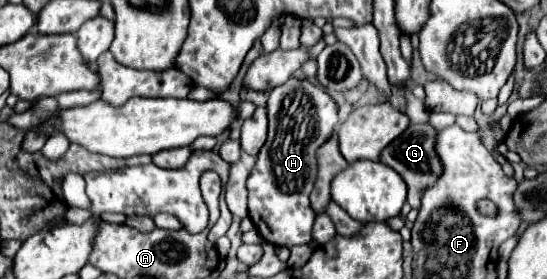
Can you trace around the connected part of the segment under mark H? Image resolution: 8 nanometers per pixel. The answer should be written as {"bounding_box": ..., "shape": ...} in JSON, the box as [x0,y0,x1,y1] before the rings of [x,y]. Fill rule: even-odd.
{"bounding_box":[247,78,339,248],"shape":[[[289,78],[289,82],[271,90],[267,110],[269,110],[269,138],[257,156],[257,164],[255,164],[253,172],[247,178],[249,218],[255,226],[255,230],[261,234],[261,238],[267,240],[269,244],[285,246],[285,248],[291,248],[295,244],[309,244],[313,218],[315,218],[315,212],[309,206],[309,194],[311,194],[315,178],[317,178],[315,154],[317,154],[317,148],[321,146],[321,142],[325,142],[325,138],[329,138],[329,134],[335,132],[335,128],[337,128],[337,122],[339,122],[337,104],[309,80]]]}

